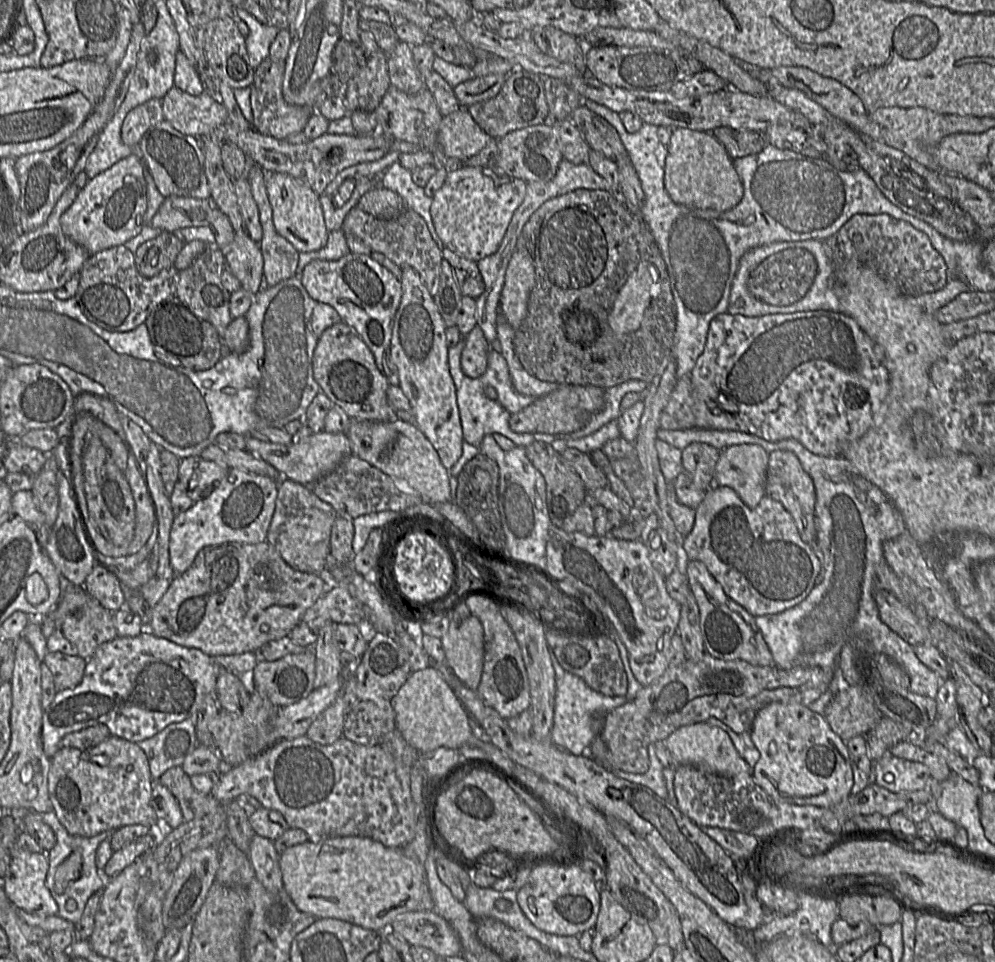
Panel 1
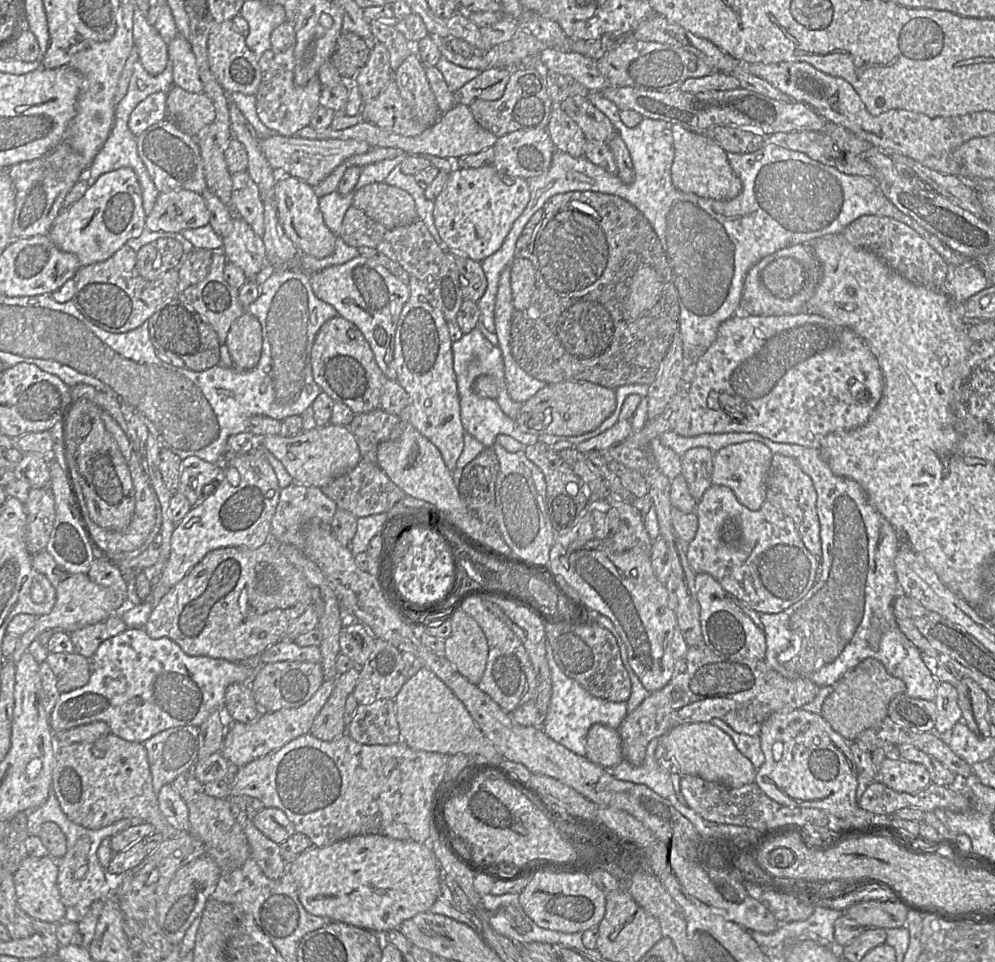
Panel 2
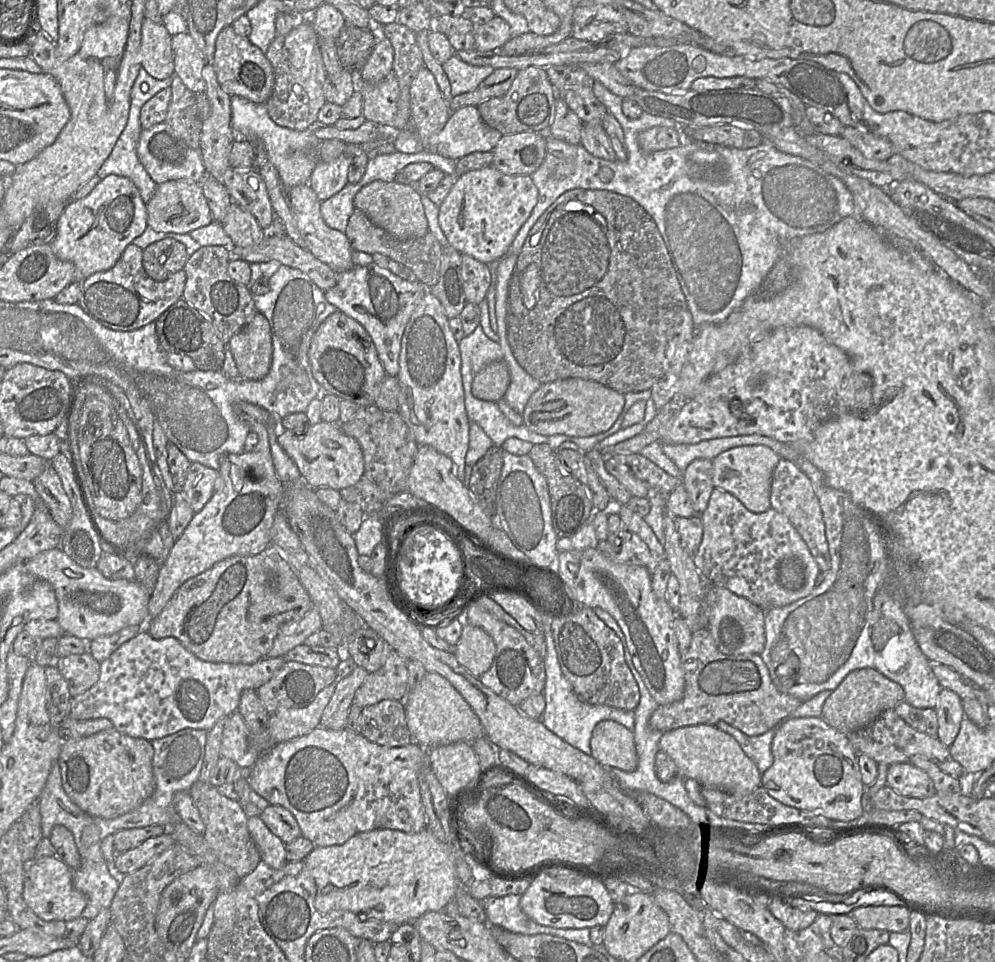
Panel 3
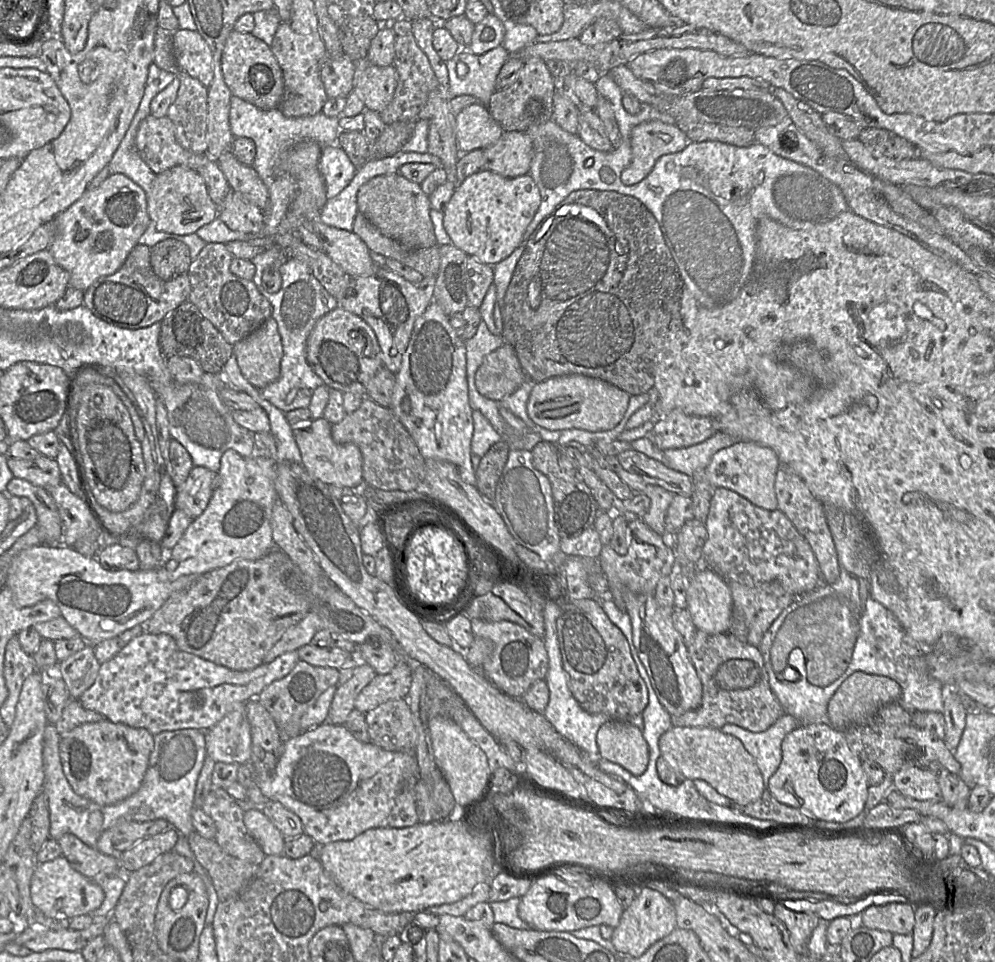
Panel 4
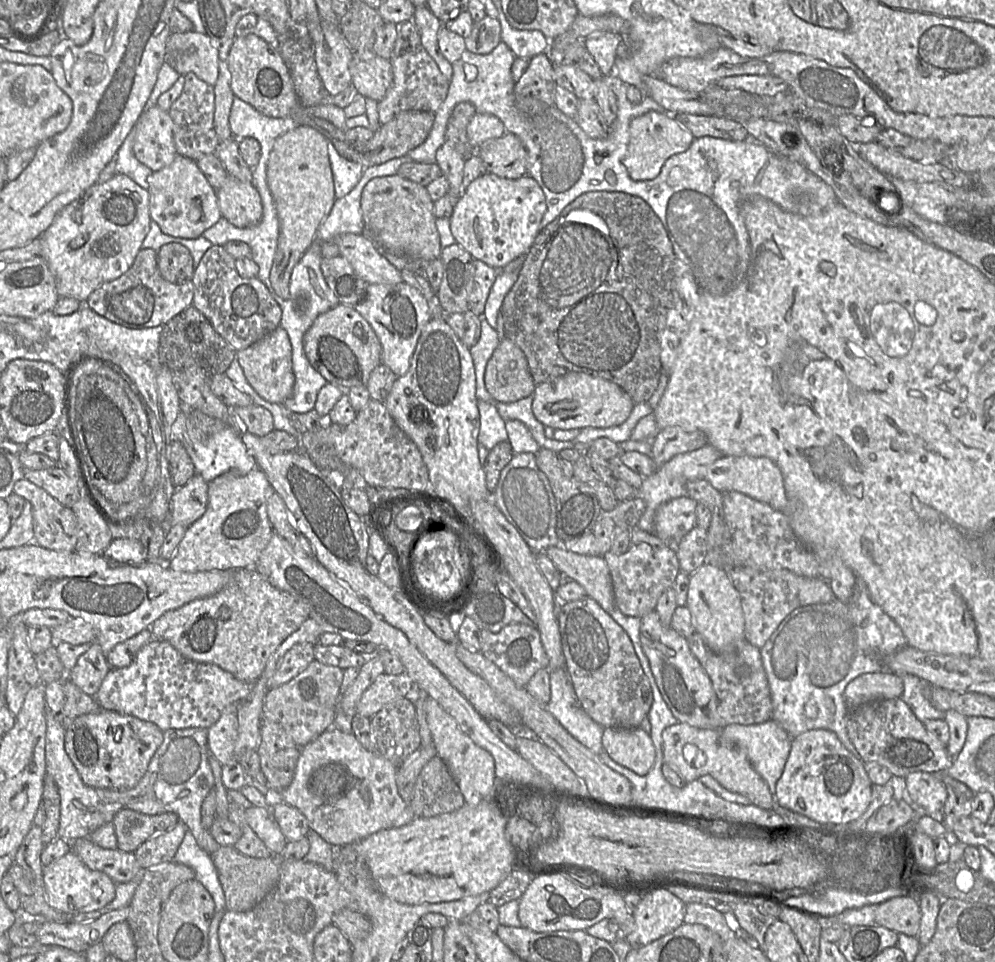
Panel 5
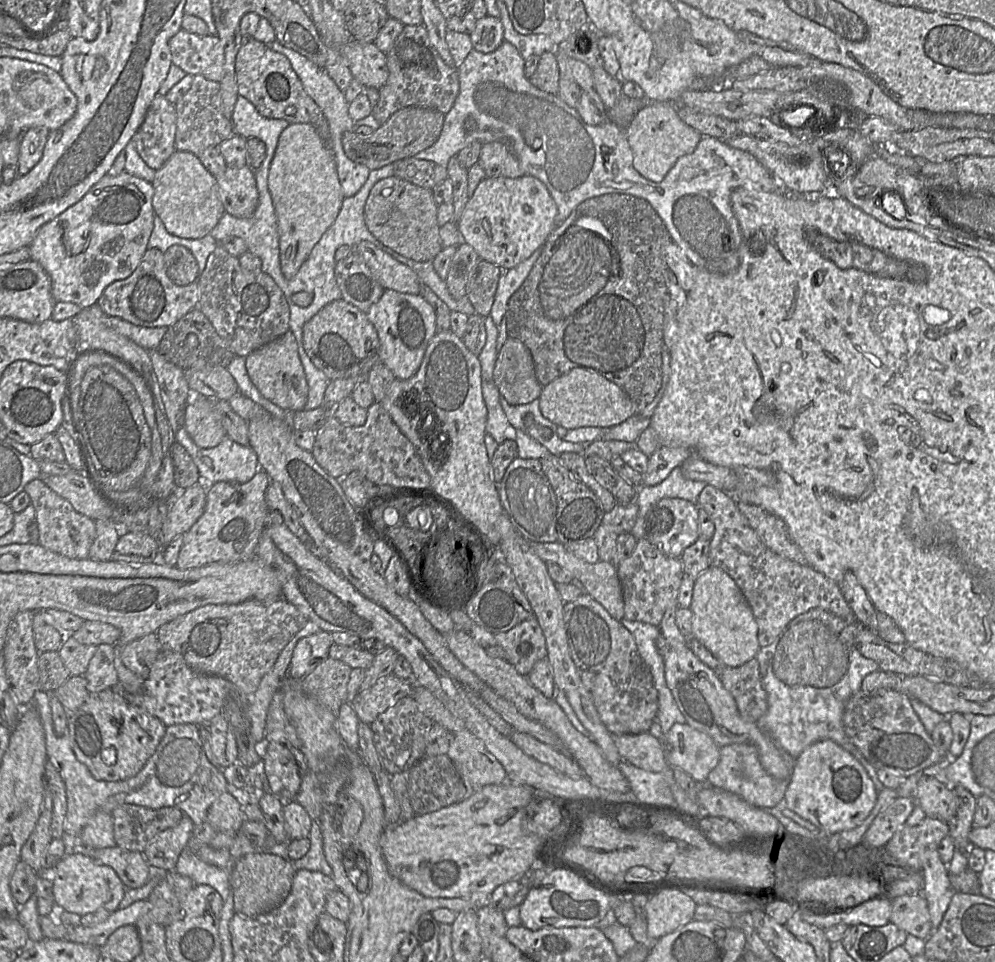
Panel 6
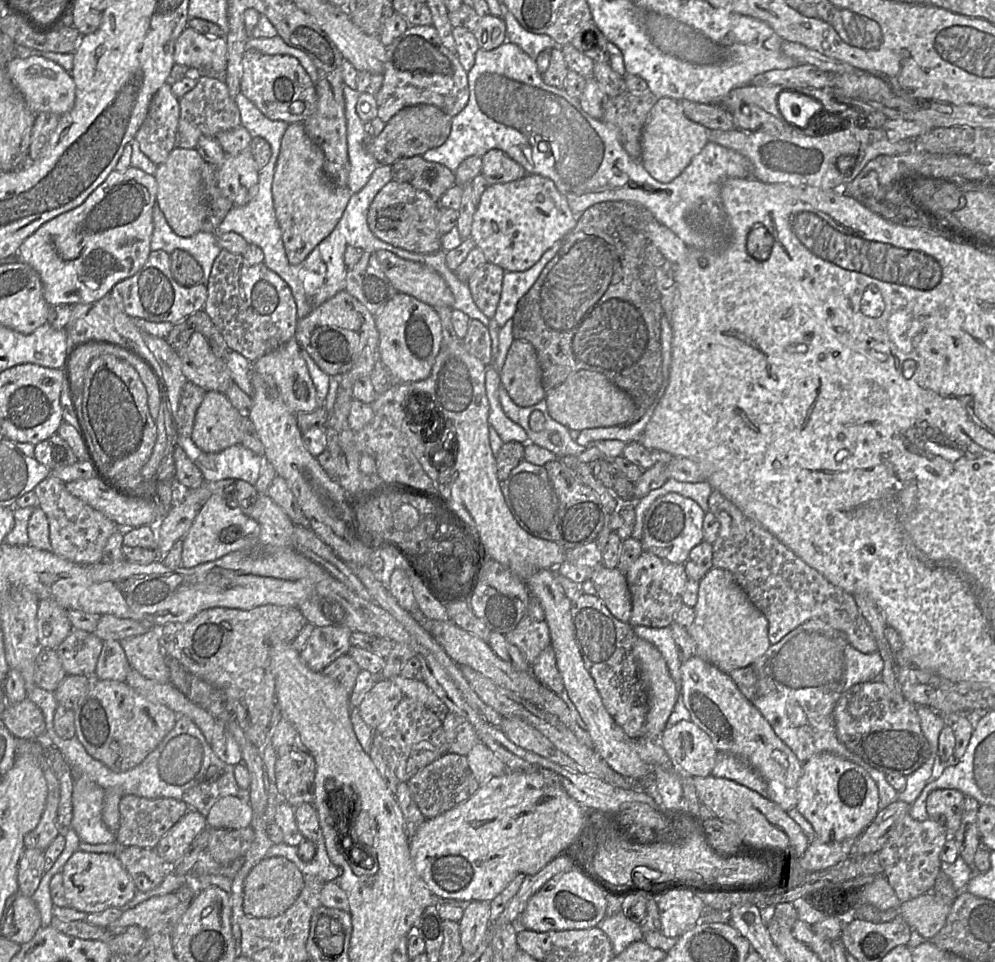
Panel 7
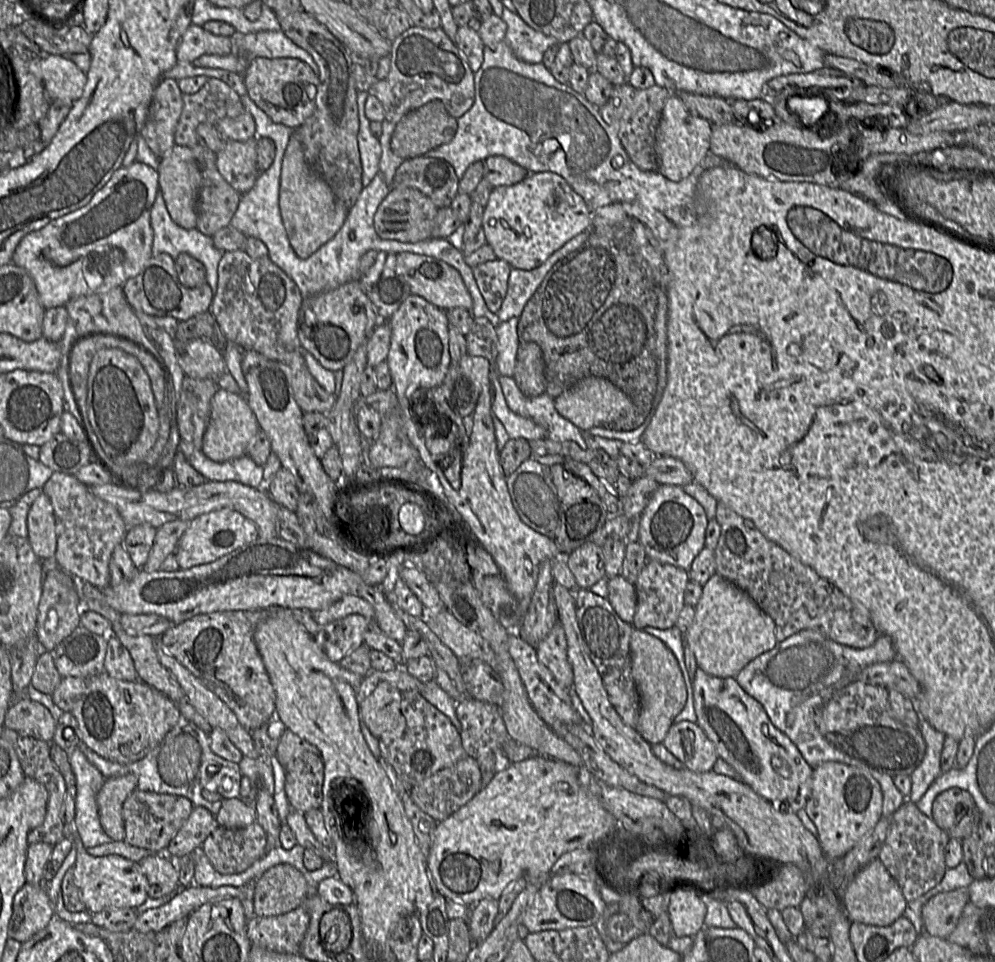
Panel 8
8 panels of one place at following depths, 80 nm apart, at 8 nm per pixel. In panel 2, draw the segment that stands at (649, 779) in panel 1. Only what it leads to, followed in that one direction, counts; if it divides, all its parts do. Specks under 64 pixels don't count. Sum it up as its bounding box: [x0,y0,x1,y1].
[605,738,703,825]

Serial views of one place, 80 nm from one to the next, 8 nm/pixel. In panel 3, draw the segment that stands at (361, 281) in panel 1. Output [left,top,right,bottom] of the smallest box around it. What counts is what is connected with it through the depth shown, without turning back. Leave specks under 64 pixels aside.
[324,262,430,376]

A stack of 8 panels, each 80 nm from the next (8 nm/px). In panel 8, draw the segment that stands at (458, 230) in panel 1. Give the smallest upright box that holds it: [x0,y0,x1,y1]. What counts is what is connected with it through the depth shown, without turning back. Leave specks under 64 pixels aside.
[482,172,592,270]

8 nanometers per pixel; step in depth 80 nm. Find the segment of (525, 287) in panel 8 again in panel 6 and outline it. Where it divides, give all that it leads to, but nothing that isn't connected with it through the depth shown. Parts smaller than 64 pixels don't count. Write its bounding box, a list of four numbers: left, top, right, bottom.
[490,249,540,326]

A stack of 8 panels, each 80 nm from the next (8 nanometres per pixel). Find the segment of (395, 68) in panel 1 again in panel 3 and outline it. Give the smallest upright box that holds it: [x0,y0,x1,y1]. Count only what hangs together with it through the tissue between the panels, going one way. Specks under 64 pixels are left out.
[410,68,452,152]

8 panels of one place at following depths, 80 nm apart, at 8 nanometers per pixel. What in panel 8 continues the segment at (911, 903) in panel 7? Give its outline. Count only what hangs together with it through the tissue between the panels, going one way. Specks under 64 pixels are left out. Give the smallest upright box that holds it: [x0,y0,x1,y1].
[921,888,970,939]

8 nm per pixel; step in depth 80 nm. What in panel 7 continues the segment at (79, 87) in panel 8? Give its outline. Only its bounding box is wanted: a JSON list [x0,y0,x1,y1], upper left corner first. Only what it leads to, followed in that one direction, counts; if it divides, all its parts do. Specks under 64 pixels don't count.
[7,56,76,116]

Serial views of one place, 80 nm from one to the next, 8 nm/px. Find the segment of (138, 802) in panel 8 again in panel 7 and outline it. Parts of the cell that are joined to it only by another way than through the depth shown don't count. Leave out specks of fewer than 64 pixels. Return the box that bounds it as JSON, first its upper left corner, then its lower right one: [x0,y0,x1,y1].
[116,795,190,849]

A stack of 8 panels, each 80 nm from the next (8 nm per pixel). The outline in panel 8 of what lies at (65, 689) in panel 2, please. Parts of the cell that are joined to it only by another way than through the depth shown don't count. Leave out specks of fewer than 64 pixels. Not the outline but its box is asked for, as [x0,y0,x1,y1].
[104,635,139,682]

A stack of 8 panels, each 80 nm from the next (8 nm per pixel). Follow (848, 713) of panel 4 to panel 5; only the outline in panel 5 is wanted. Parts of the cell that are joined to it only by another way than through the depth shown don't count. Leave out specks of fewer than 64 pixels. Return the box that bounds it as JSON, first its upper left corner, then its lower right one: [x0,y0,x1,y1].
[845,672,902,712]

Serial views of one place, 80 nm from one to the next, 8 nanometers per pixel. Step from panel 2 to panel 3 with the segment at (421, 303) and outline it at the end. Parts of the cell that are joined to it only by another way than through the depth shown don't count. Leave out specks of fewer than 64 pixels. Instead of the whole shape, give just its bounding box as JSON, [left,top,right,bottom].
[397,291,470,478]

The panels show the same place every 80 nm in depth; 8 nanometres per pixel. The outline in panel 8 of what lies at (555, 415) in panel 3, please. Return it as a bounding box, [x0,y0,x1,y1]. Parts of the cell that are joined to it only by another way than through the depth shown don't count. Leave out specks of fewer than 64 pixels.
[554,376,630,431]

